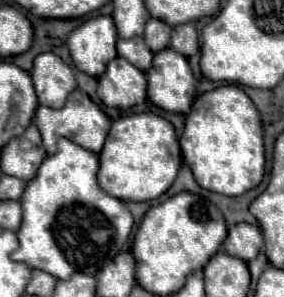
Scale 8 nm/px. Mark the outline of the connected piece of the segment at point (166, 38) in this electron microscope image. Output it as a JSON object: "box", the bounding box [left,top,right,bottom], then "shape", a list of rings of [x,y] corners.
{"box":[144,19,170,53],"shape":[[[150,19],[146,23],[146,31],[144,31],[144,41],[150,47],[152,53],[158,53],[162,49],[166,49],[170,45],[170,27],[166,23],[162,23],[160,19]]]}

